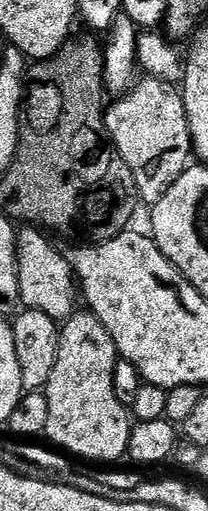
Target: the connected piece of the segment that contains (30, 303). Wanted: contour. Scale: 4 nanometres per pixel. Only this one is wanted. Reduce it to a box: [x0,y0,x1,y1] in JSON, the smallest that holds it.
[16,227,78,321]

